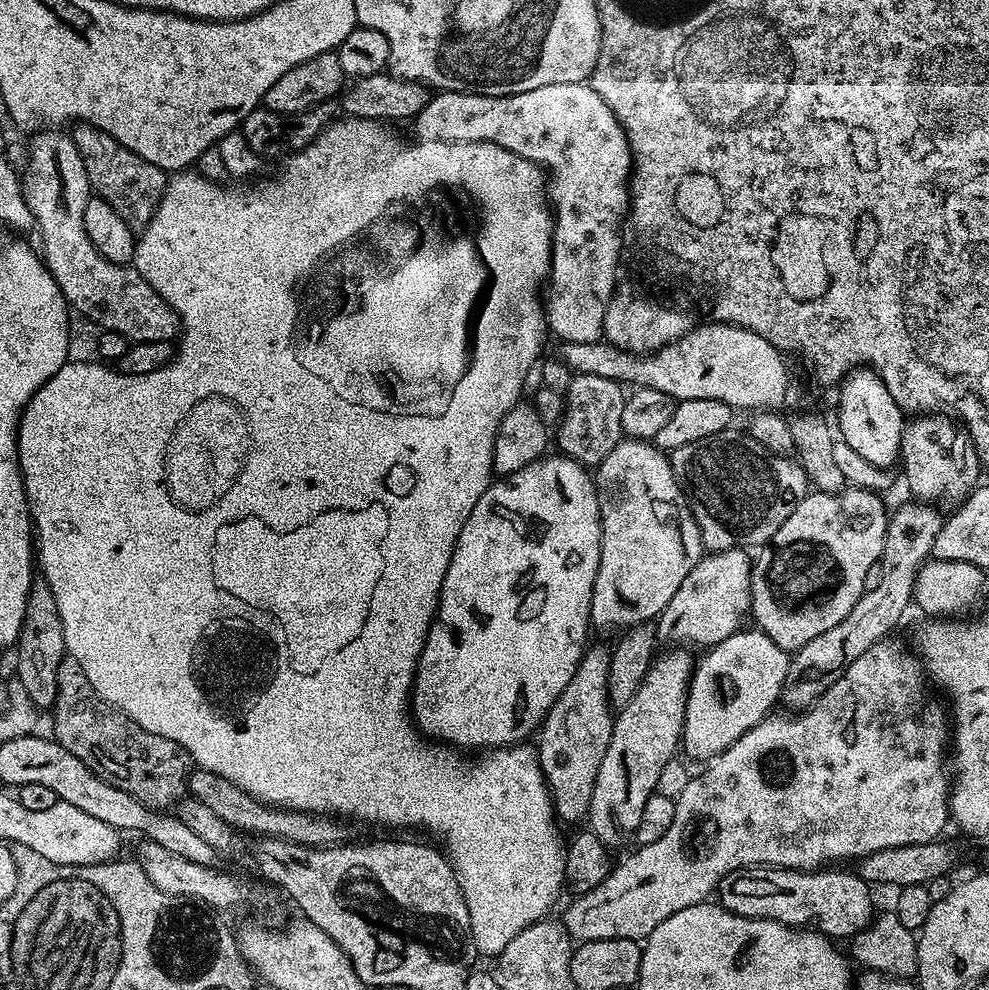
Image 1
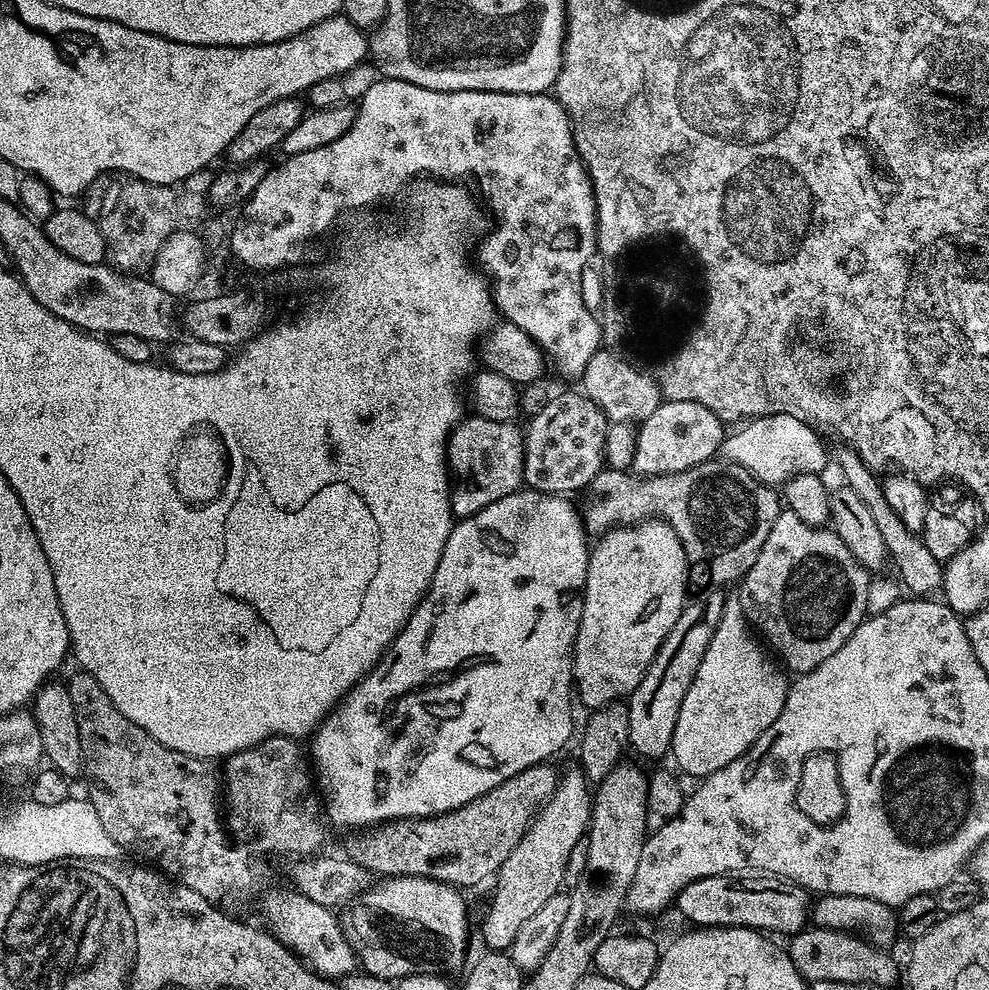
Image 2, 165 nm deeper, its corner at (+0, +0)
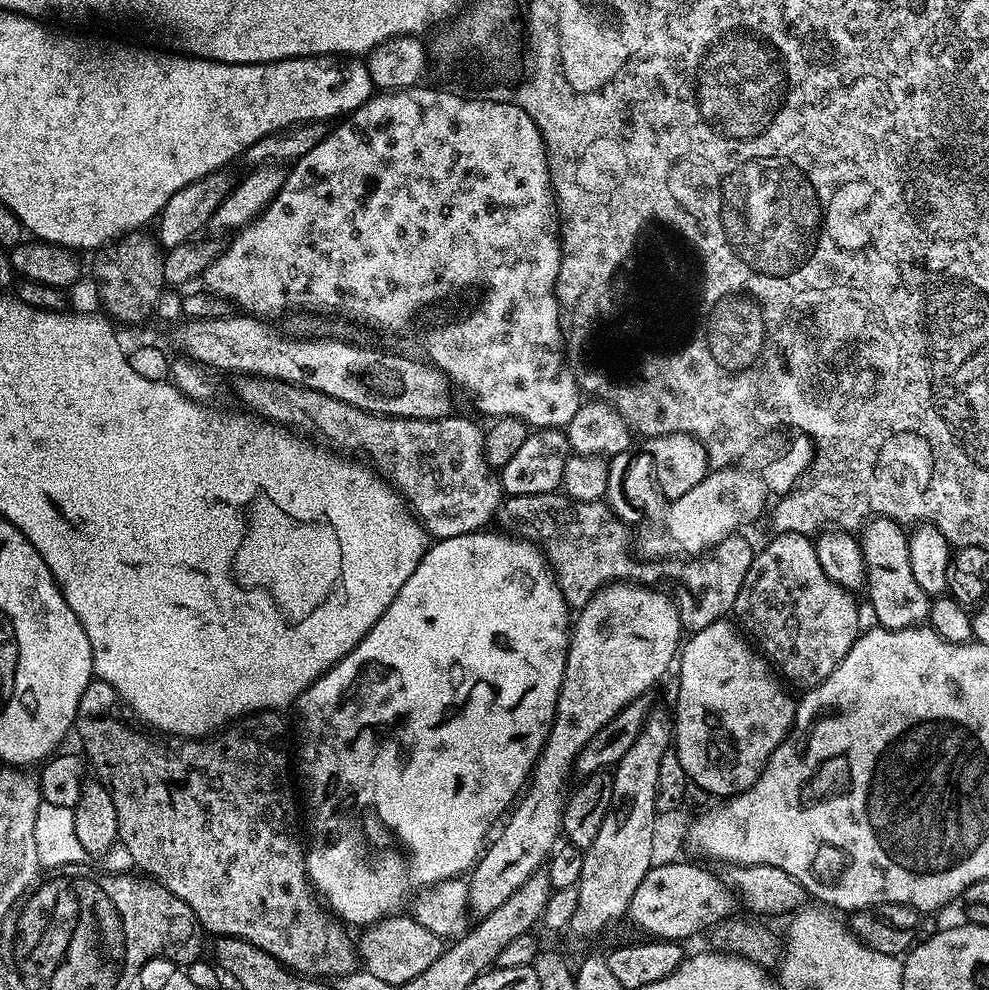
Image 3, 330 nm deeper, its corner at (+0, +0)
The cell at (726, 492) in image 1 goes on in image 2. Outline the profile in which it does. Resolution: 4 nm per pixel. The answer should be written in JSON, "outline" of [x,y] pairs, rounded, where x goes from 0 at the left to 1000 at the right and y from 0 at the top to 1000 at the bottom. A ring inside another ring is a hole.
{"outline":[[[731,463],[681,479],[650,483],[629,473],[611,471],[589,494],[588,501],[590,510],[587,508],[584,516],[596,542],[606,543],[619,533],[656,523],[672,525],[686,539],[697,567],[709,570],[724,592],[743,591],[752,585],[791,516],[784,492],[771,489],[758,475]]]}

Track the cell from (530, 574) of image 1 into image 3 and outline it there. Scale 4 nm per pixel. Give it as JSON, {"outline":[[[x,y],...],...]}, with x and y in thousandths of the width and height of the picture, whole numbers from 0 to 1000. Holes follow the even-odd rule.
{"outline":[[[486,535],[463,539],[463,543],[441,545],[370,644],[366,644],[366,648],[362,648],[362,653],[347,663],[329,683],[321,685],[297,712],[297,718],[303,722],[303,776],[311,791],[311,812],[315,815],[315,849],[309,853],[311,887],[327,912],[349,934],[378,933],[399,922],[403,918],[400,916],[414,903],[444,889],[468,886],[485,868],[497,831],[502,827],[505,829],[531,799],[558,737],[574,664],[576,615],[562,590],[558,572],[545,553],[521,539],[509,541],[497,536]]]}

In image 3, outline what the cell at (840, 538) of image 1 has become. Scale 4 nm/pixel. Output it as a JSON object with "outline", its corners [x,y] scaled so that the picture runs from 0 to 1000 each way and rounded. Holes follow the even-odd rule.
{"outline":[[[790,537],[782,540],[782,542],[782,545],[779,546],[769,558],[767,555],[760,563],[760,571],[754,580],[754,584],[750,588],[750,596],[746,596],[742,622],[746,627],[747,633],[762,647],[763,654],[784,672],[788,682],[792,684],[798,692],[810,691],[810,696],[816,697],[823,694],[825,691],[830,691],[831,688],[845,676],[847,669],[851,669],[851,665],[859,657],[859,653],[863,653],[863,648],[869,644],[872,635],[868,632],[868,606],[861,603],[865,601],[862,601],[858,595],[847,592],[847,588],[835,584],[835,576],[831,576],[831,572],[827,568],[824,548],[822,548],[818,542],[812,541],[811,539],[803,539],[802,537]]]}

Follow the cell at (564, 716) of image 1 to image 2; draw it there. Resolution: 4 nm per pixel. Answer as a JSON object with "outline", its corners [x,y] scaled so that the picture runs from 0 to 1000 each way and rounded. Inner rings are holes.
{"outline":[[[579,774],[565,781],[560,802],[543,820],[532,842],[528,842],[524,855],[516,859],[516,867],[508,871],[499,886],[502,898],[497,901],[497,914],[485,937],[490,959],[514,960],[531,930],[571,896],[572,870],[576,867],[576,859],[595,843],[600,807],[601,800],[589,776]]]}

